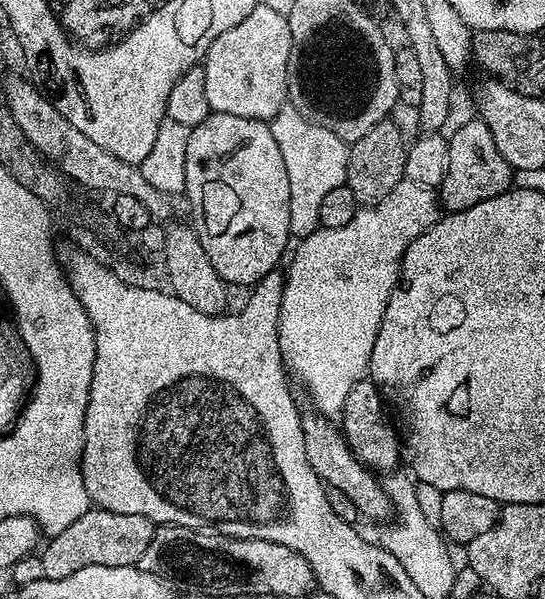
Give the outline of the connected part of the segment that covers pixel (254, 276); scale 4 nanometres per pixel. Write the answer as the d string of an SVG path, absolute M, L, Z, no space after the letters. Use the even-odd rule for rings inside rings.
M211 112L204 122L190 130L184 174L184 196L190 199L189 219L198 233L200 246L204 246L204 254L208 254L222 281L228 286L253 286L264 278L264 274L275 271L282 255L283 260L287 255L286 243L291 243L292 237L288 222L288 170L284 170L284 158L276 146L276 138L272 138L269 123Z

